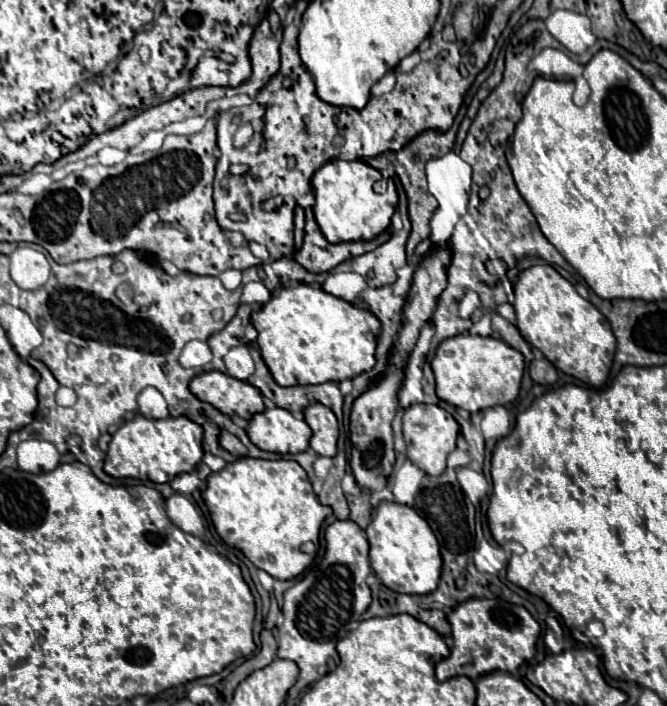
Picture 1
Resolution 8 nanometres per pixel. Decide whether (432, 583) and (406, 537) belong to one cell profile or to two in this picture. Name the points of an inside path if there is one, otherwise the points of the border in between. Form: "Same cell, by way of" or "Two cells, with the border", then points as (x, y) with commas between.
Same cell, by way of (415, 561)

